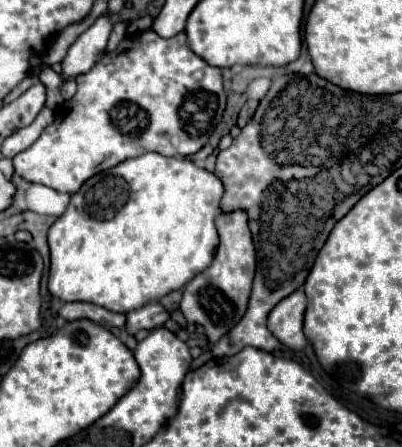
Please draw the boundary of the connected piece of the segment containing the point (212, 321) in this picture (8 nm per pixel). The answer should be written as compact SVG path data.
M244 210L220 214L216 218L216 228L220 234L220 246L216 250L214 262L184 286L184 294L180 300L180 310L184 318L192 324L204 326L210 344L216 344L228 330L232 330L242 320L248 308L256 270L256 250L248 228L248 214Z

